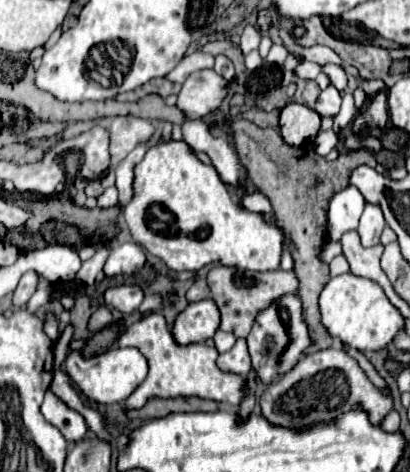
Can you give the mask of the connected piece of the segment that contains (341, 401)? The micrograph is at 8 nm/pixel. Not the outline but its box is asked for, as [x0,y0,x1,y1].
[261,345,393,427]

